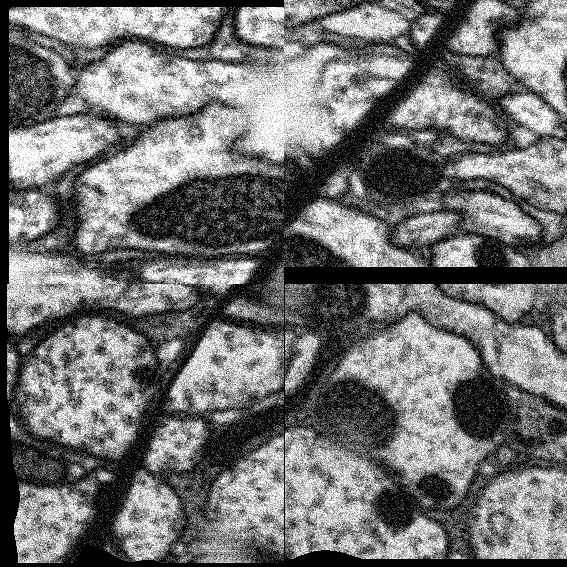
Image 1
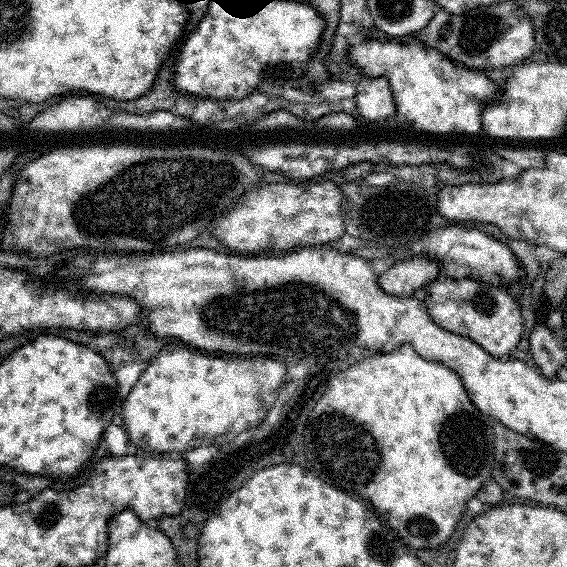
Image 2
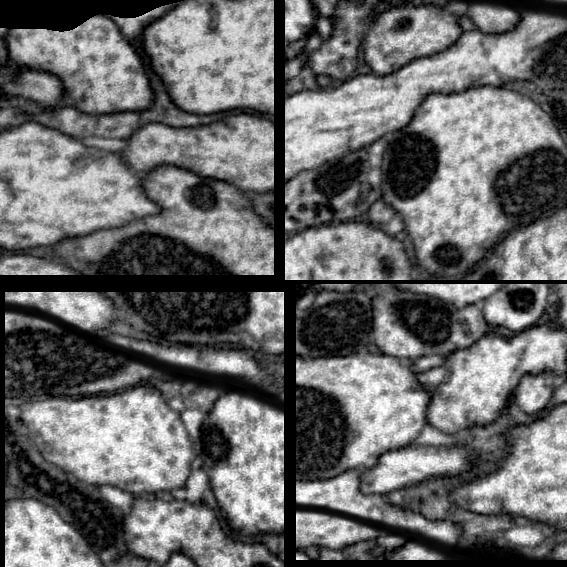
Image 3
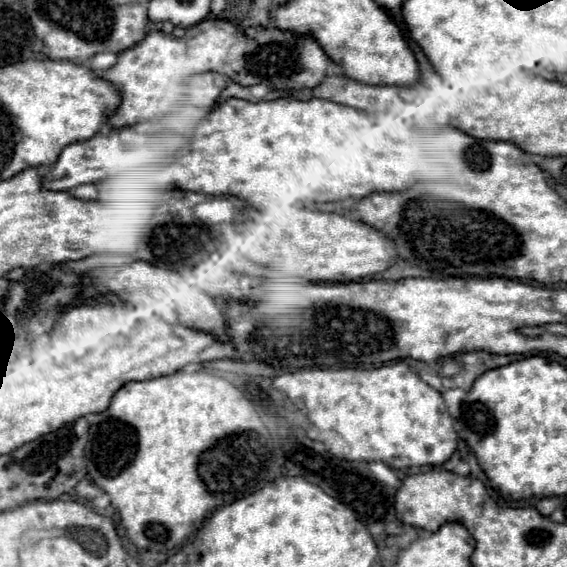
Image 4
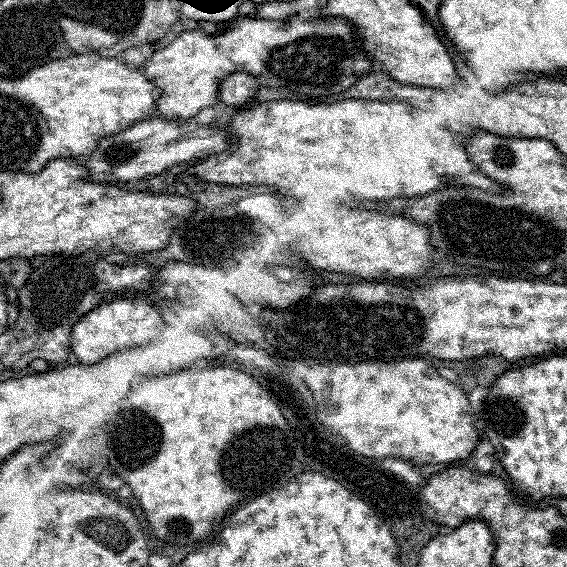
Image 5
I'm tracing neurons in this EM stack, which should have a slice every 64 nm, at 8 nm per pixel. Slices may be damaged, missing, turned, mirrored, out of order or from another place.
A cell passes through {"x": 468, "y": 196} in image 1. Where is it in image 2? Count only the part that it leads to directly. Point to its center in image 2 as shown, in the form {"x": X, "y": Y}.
{"x": 463, "y": 252}

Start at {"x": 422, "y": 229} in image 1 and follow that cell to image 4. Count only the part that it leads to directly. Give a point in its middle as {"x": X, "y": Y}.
{"x": 195, "y": 309}

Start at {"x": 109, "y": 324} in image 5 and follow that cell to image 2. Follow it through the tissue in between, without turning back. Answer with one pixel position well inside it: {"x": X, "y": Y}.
{"x": 488, "y": 315}

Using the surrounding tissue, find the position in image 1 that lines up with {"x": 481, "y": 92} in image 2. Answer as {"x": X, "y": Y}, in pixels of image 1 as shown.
{"x": 486, "y": 12}

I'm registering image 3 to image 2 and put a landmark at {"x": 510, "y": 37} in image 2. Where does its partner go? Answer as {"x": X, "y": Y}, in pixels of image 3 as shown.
{"x": 398, "y": 330}

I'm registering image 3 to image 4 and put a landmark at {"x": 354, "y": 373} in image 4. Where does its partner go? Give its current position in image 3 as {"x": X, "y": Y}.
{"x": 94, "y": 397}

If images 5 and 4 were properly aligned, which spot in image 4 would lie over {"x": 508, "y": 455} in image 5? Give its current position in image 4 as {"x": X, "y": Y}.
{"x": 488, "y": 456}

